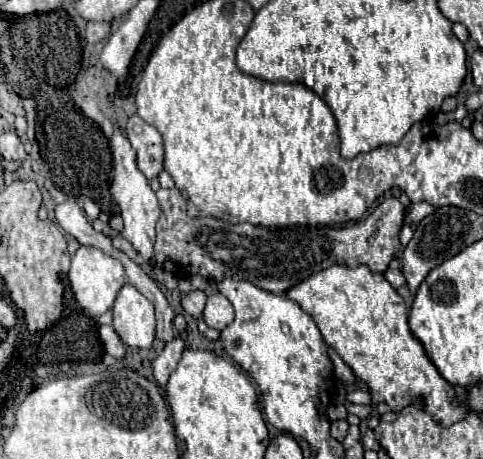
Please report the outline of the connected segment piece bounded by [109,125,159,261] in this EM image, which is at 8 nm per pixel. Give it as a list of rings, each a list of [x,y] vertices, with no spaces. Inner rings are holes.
[[[115,125],[115,131],[109,139],[111,143],[111,151],[113,151],[113,181],[111,181],[111,195],[115,199],[115,203],[121,209],[121,217],[125,221],[125,229],[123,229],[123,237],[129,239],[133,243],[133,247],[139,251],[139,255],[149,261],[153,257],[153,243],[155,243],[155,225],[159,219],[159,201],[153,193],[153,189],[149,187],[147,177],[139,171],[137,163],[135,163],[135,149],[131,147],[129,139],[125,137],[125,133],[119,129],[119,125]]]

